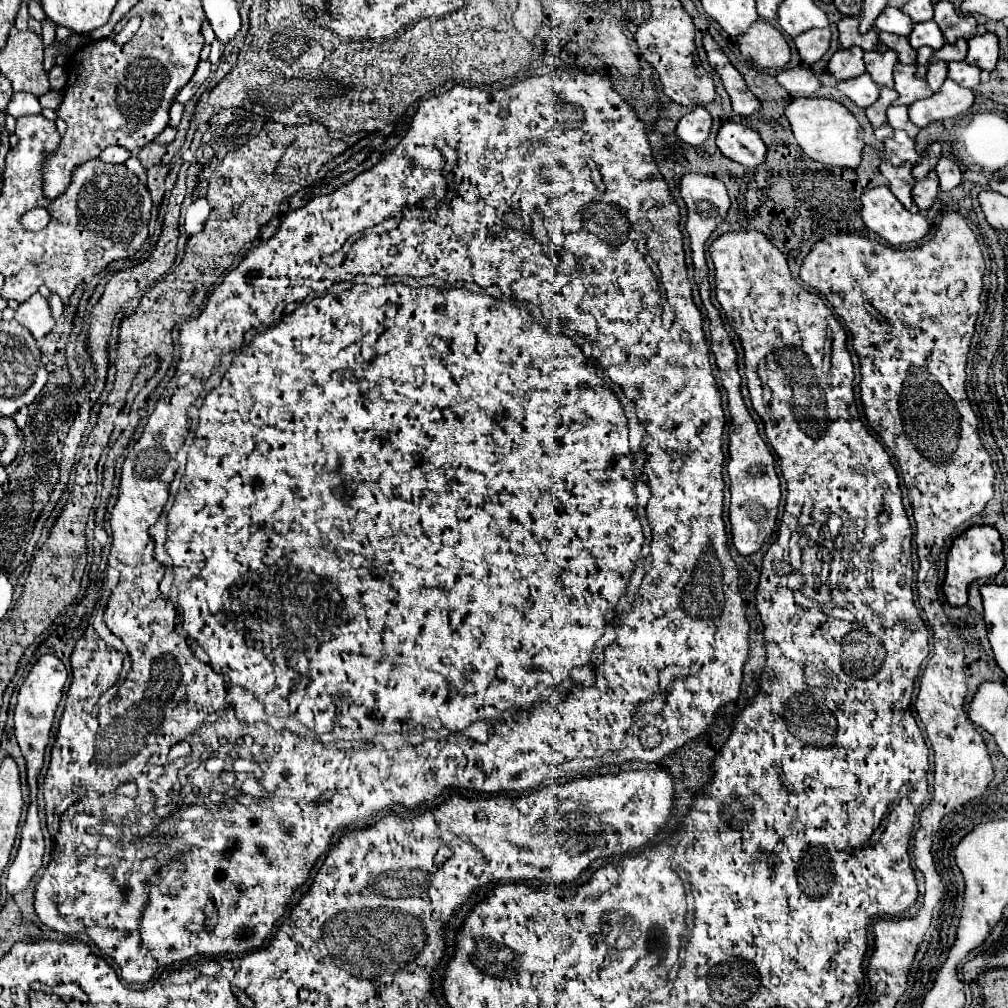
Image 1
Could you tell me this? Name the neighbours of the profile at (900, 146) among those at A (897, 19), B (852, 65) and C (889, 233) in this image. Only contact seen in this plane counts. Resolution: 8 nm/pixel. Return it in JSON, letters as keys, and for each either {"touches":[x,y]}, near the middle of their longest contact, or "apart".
{"A":"apart","B":"apart","C":"apart"}

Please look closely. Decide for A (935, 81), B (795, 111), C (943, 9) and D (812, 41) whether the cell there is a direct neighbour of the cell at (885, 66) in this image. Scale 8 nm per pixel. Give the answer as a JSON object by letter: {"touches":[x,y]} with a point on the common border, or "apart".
{"A":"apart","B":"apart","C":"apart","D":"apart"}

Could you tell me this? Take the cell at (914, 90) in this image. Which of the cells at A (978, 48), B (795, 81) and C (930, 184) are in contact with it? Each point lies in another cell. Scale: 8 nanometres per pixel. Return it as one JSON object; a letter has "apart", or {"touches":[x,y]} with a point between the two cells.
{"A":"apart","B":"apart","C":"apart"}

